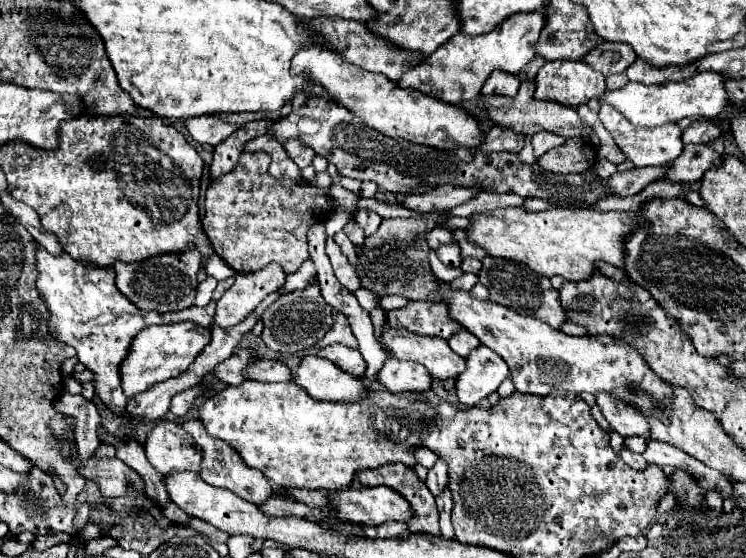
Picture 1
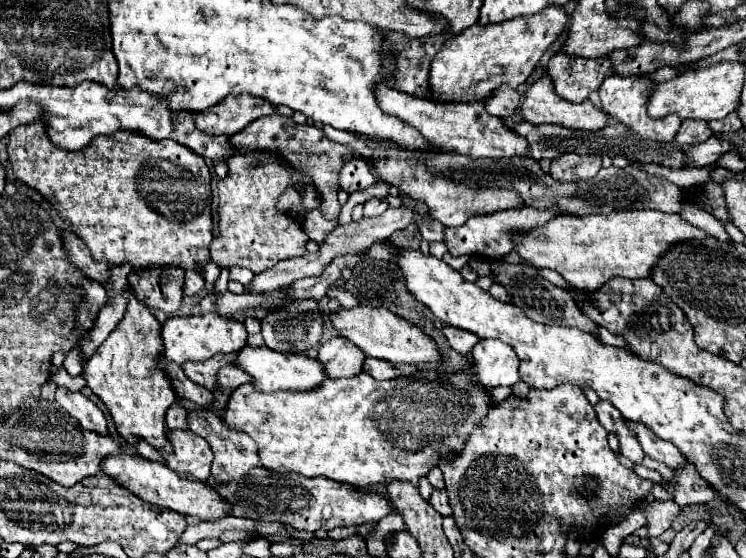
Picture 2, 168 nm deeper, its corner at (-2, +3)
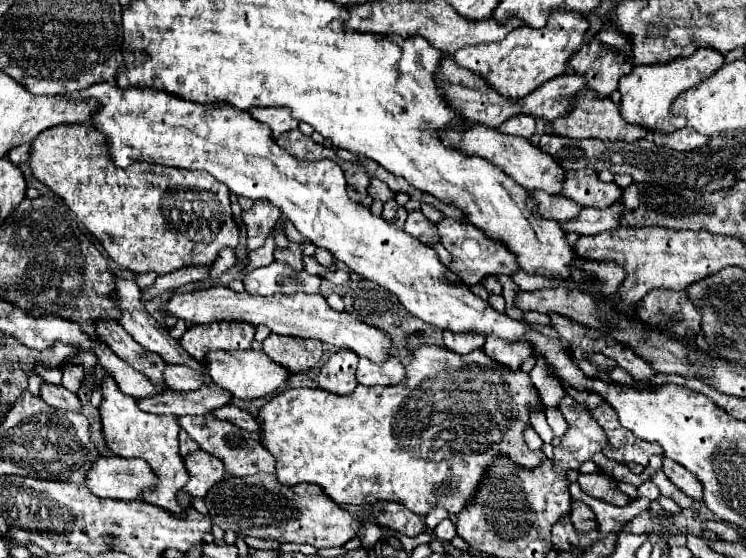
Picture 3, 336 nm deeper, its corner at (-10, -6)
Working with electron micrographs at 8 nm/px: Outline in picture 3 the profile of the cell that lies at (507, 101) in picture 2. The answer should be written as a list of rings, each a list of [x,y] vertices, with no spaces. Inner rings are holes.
[[[513,116],[503,126],[499,126],[499,132],[521,136],[521,138],[531,138],[535,132],[535,120],[533,116]]]

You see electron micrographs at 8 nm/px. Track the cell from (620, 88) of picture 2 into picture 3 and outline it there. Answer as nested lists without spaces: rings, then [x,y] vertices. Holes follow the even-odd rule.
[[[703,48],[703,50],[695,50],[691,58],[677,58],[677,60],[659,64],[659,66],[633,66],[633,70],[625,74],[619,82],[621,116],[631,124],[639,124],[639,126],[661,130],[661,132],[673,132],[677,128],[683,128],[687,120],[671,112],[673,100],[681,92],[695,86],[699,80],[717,72],[723,66],[723,62],[725,62],[723,54],[711,48]]]

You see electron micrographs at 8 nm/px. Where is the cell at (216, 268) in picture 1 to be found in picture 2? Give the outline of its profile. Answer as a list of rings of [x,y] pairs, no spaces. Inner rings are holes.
[[[229,267],[229,277],[247,285],[253,279],[253,273],[249,269],[243,269],[243,267]]]

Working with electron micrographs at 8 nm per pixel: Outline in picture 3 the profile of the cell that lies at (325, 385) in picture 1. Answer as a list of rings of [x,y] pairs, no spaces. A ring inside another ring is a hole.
[[[211,350],[205,354],[203,364],[207,368],[207,374],[211,380],[221,386],[223,390],[231,392],[235,398],[241,400],[251,400],[251,398],[261,398],[265,394],[275,392],[277,388],[285,386],[289,380],[289,374],[283,366],[275,364],[263,350],[233,350],[233,352],[223,352],[223,350]]]

